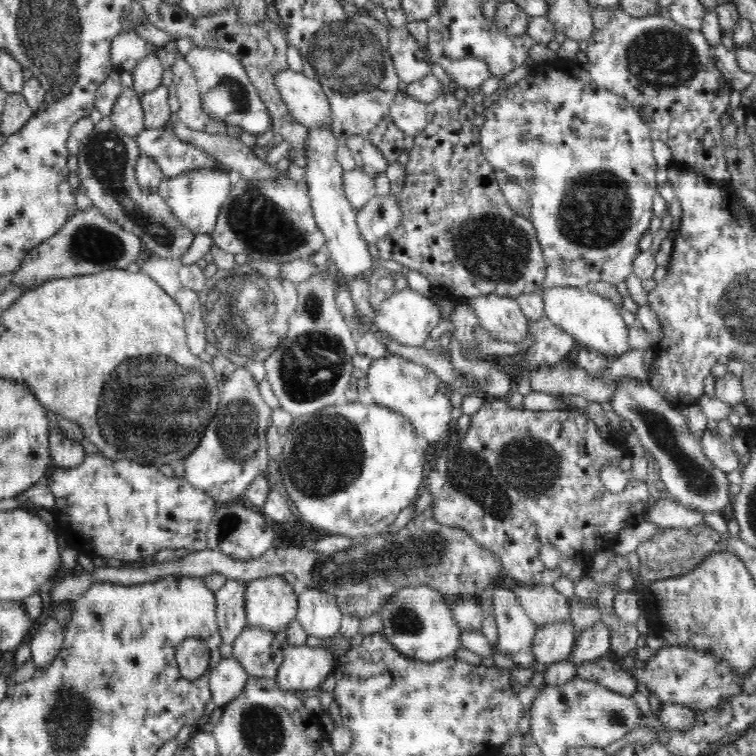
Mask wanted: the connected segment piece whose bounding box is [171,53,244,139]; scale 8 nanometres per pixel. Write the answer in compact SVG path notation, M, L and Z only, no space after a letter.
M178 53L171 70L173 84L180 103L180 109L177 113L180 122L194 130L228 135L240 139L241 132L244 131L242 128L227 125L204 112L204 106L201 104L201 92L198 92L197 80L185 56Z

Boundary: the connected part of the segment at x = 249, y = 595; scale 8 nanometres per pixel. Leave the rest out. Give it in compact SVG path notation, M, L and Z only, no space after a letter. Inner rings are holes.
M282 575L246 583L247 624L272 633L286 631L298 610L296 588L292 588Z

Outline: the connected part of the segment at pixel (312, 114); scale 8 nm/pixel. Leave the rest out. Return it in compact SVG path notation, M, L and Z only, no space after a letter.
M284 68L278 70L274 85L298 123L308 128L332 127L330 103L317 80L307 77L303 72Z

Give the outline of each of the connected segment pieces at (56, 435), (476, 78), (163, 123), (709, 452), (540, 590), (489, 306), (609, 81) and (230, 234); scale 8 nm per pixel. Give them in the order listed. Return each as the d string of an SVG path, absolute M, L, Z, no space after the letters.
M50 422L50 455L57 468L74 468L84 462L86 453L79 441L72 440Z
M442 56L435 59L436 69L446 78L453 78L457 88L466 88L470 91L478 88L484 80L491 76L487 64L475 56L466 56L462 59L451 59Z
M160 84L156 90L146 92L140 96L140 102L145 115L145 128L168 127L171 117L171 109L168 104L168 87Z
M704 430L698 439L703 454L714 464L714 467L724 472L741 471L745 468L740 462L740 456L735 452L732 442L723 442L714 431Z
M517 584L511 591L520 602L520 607L537 624L557 623L560 621L570 621L569 600L558 593L552 585L522 585Z
M494 293L467 299L482 329L497 341L520 343L526 339L530 321L522 313L515 298Z
M590 6L591 15L594 21L594 32L590 36L588 41L588 47L586 48L586 55L588 57L588 72L594 82L602 88L607 88L614 94L620 95L626 99L626 102L630 103L633 108L638 112L638 115L642 118L648 128L650 129L650 138L654 140L662 140L665 142L673 154L673 161L676 163L680 162L685 164L690 169L702 173L706 178L714 181L718 185L723 187L732 188L730 171L727 167L727 160L725 159L725 150L723 143L723 126L720 123L722 115L728 110L730 104L730 94L732 94L733 88L722 76L722 73L717 69L715 63L715 53L714 47L708 43L704 33L698 30L690 30L689 28L684 28L679 24L676 24L672 17L666 13L657 13L650 16L635 17L628 14L620 6L606 6L598 7Z
M288 176L276 180L254 180L235 178L232 188L226 198L226 202L220 208L218 220L214 230L210 232L214 246L218 246L228 254L236 255L241 250L245 252L248 261L254 263L256 260L275 261L280 264L292 262L296 259L308 259L312 254L326 244L326 237L313 218L310 195L306 181L294 181Z

